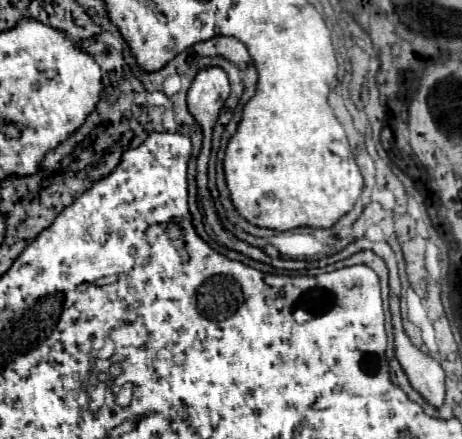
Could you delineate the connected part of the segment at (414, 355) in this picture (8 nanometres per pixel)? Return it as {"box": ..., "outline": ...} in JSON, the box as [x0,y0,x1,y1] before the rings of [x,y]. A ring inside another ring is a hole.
{"box":[390,293,446,407],"outline":[[[398,293],[390,295],[390,311],[394,323],[394,345],[396,345],[396,359],[400,361],[404,373],[408,375],[410,385],[432,405],[442,407],[446,397],[446,383],[444,371],[440,363],[420,349],[416,349],[410,339],[406,337],[400,321],[400,299]]]}

